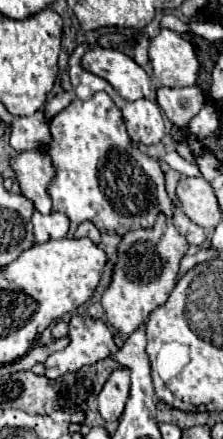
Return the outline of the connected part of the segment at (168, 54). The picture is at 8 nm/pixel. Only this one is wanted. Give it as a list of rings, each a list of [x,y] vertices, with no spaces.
[[[161,29],[151,39],[149,59],[153,73],[163,87],[189,87],[195,85],[199,61],[193,45],[171,29]]]

